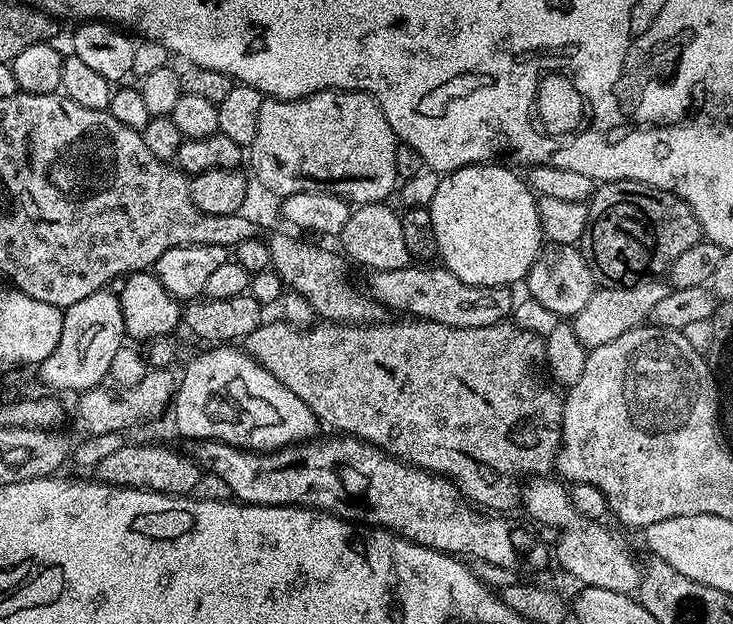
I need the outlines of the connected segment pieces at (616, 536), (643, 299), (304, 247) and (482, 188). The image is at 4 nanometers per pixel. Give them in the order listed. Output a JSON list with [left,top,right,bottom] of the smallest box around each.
[[554,522,641,595],[572,278,669,350],[266,232,385,324],[427,162,545,288]]

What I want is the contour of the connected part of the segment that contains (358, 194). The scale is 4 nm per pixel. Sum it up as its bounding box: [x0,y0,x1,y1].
[250,92,398,205]

